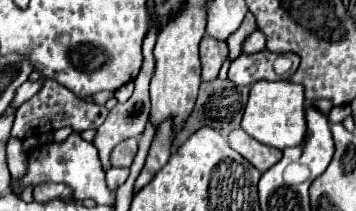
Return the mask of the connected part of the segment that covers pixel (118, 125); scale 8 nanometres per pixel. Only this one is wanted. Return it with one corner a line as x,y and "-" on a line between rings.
151,31
147,37
145,37
145,43
143,43
143,67
141,67
141,73
137,75
135,79
135,93
131,95
131,99
127,103
117,103
111,111
109,111
109,117
107,121
97,129
95,133
95,139
93,139
93,145
97,147
99,151
99,159
103,163
103,171
107,171
111,167
111,151
115,145
119,145
121,141
129,139
129,137
141,137
143,129
145,129
145,123
147,123
147,117
149,117
149,81
151,81
151,75
155,71
155,57
153,57
153,47
155,47
155,39
157,39
157,33

